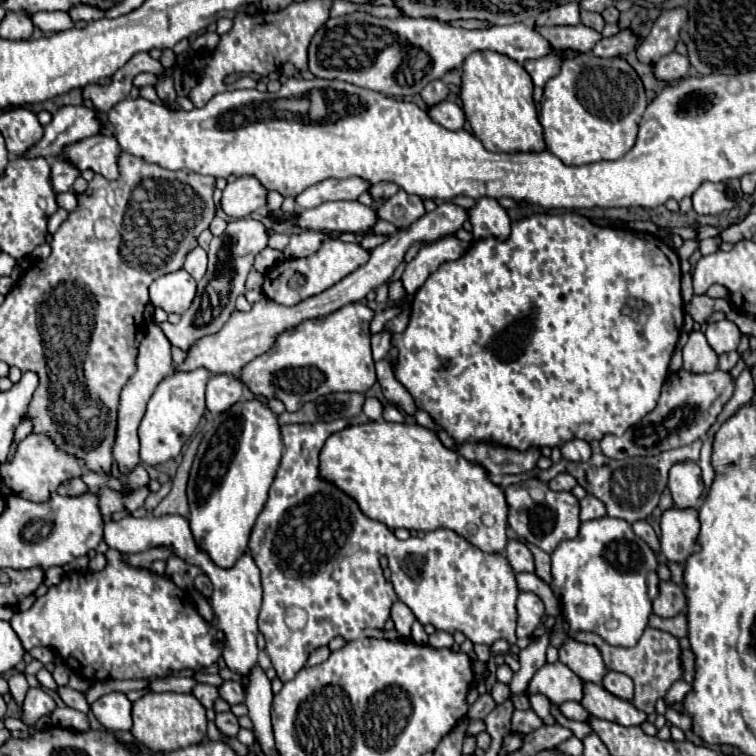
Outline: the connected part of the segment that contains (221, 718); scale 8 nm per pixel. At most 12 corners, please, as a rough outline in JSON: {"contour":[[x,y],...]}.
{"contour":[[232,712],[216,716],[216,726],[226,736],[238,736],[240,724]]}

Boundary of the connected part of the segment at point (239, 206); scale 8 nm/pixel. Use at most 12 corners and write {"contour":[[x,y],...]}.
{"contour":[[258,178],[228,182],[222,210],[246,218],[266,206],[268,190]]}

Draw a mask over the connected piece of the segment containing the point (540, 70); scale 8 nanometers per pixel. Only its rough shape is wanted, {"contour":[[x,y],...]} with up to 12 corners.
{"contour":[[552,54],[524,65],[535,86],[544,86],[560,70]]}

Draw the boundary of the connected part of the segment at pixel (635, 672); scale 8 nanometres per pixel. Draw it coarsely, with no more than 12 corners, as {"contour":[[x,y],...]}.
{"contour":[[646,628],[632,648],[598,634],[574,640],[600,650],[608,670],[634,680],[634,706],[656,714],[656,700],[682,680],[680,642]]}

